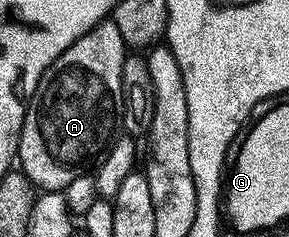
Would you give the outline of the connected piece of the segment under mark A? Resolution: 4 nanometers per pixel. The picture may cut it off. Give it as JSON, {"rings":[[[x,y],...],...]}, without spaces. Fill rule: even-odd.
{"rings":[[[104,21],[98,23],[93,29],[89,29],[82,35],[73,45],[69,45],[69,49],[65,49],[65,53],[61,53],[61,57],[57,57],[50,65],[49,69],[43,72],[41,81],[39,82],[39,90],[31,96],[27,103],[27,116],[23,122],[23,128],[19,134],[19,153],[17,156],[18,166],[24,175],[31,180],[36,188],[42,189],[44,192],[62,192],[68,187],[79,175],[88,174],[103,159],[112,147],[112,143],[117,138],[118,127],[125,119],[125,86],[123,84],[123,63],[129,56],[129,48],[124,43],[121,32],[117,29],[117,25],[112,21]]]}

